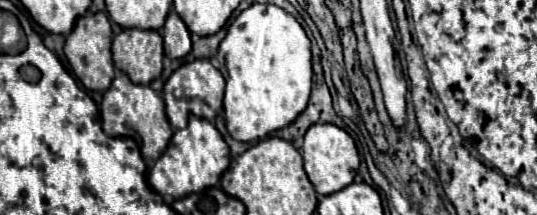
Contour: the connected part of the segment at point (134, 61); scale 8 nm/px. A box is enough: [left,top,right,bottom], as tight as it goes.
[112,29,162,85]

